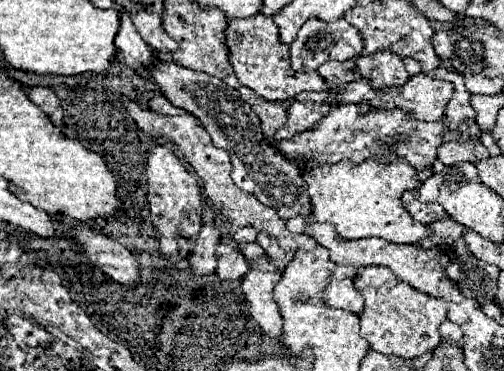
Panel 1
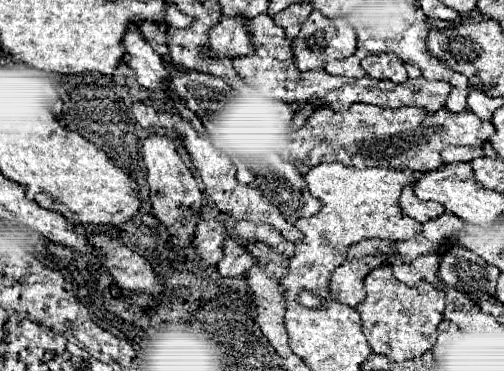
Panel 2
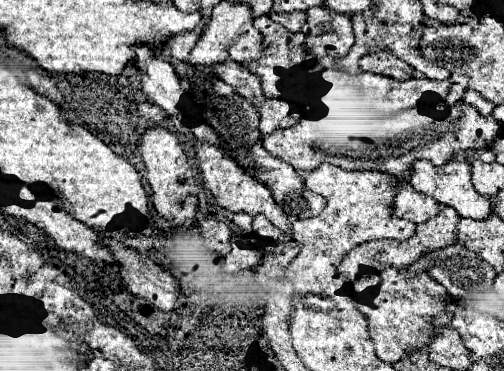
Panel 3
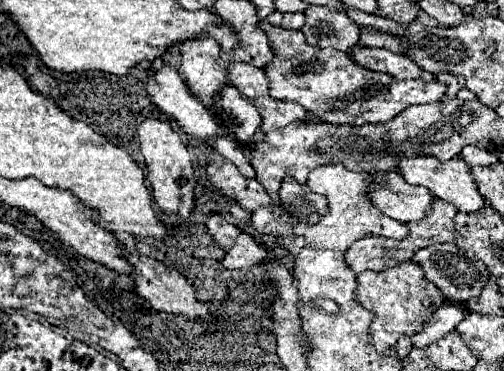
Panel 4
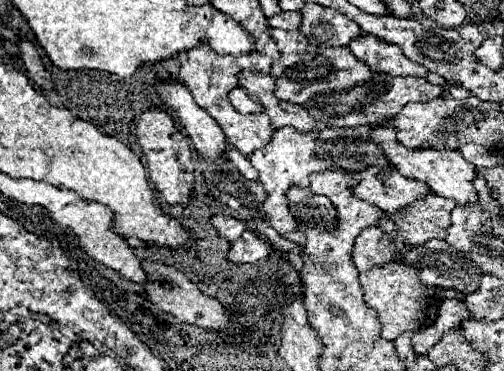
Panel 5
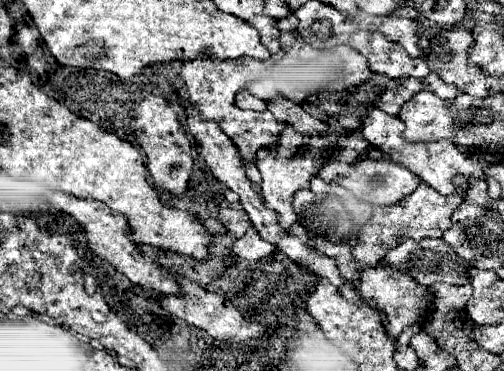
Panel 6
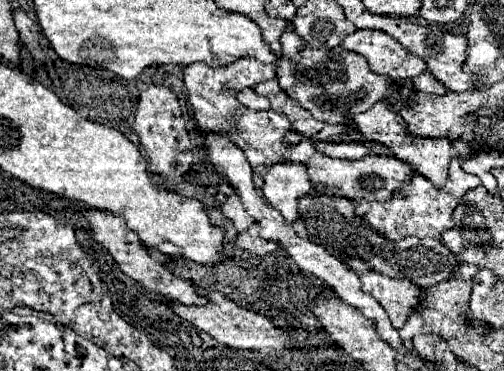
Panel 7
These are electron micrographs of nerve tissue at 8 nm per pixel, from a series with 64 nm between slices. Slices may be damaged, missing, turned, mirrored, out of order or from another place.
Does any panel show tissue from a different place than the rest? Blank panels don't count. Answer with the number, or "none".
none

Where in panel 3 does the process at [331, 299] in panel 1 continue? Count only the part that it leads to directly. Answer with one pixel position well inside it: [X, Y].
[440, 231]

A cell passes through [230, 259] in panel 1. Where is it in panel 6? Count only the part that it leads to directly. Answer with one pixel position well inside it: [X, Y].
[250, 247]

